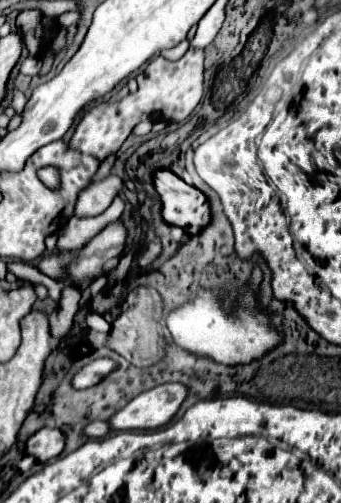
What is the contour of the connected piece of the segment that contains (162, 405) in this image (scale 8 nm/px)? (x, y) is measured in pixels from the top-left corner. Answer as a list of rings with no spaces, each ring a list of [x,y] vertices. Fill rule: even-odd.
[[[161,384],[133,398],[121,412],[111,416],[111,428],[121,430],[157,430],[171,422],[185,402],[189,388],[183,384]]]

